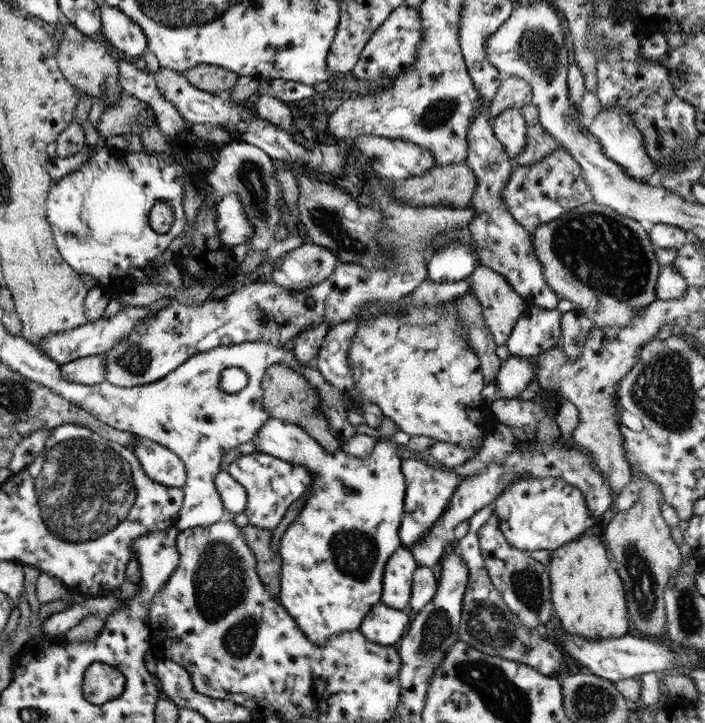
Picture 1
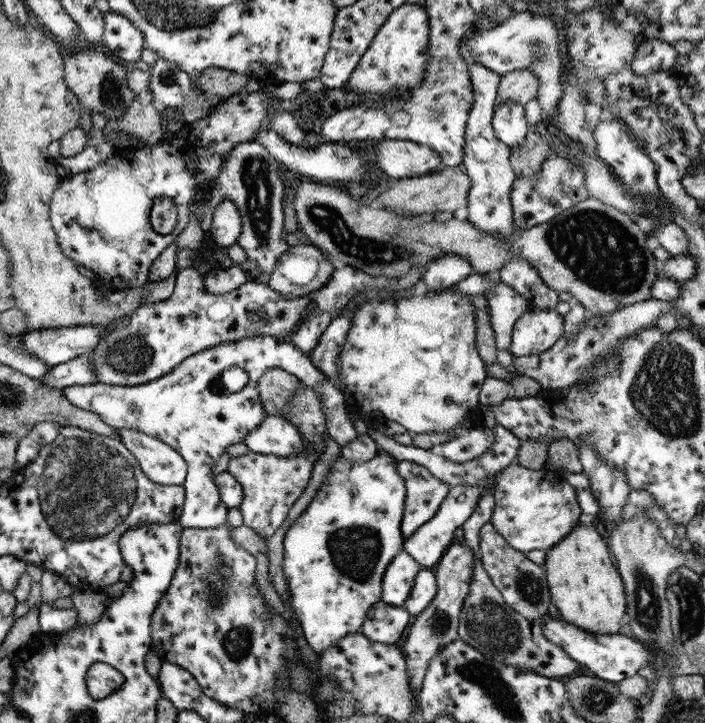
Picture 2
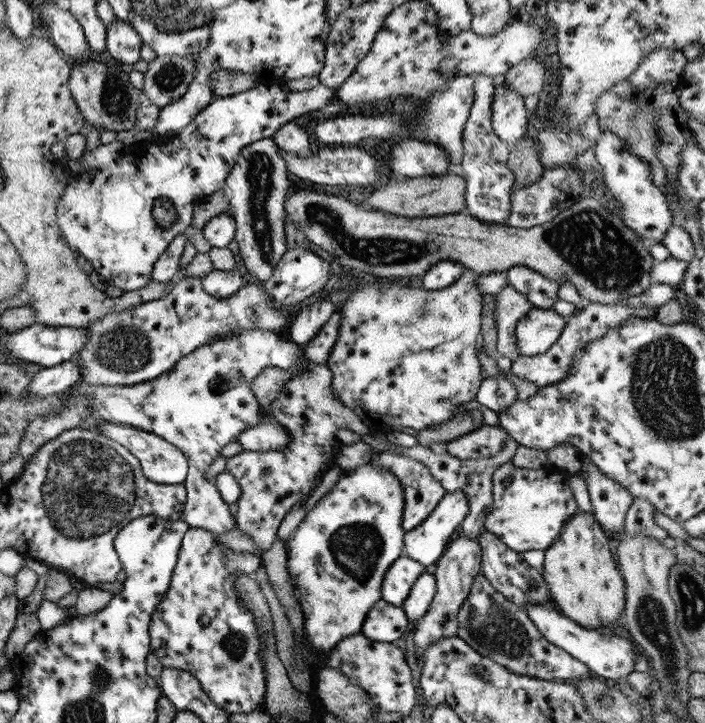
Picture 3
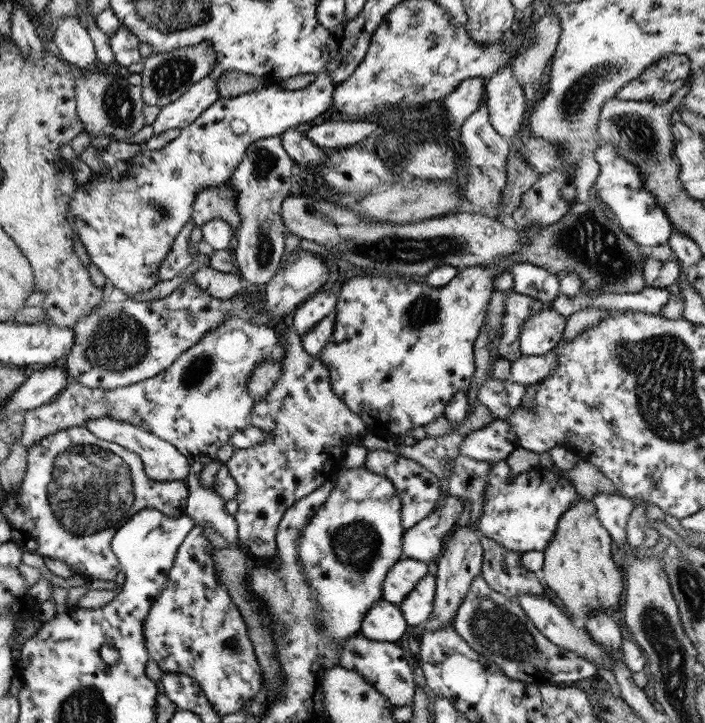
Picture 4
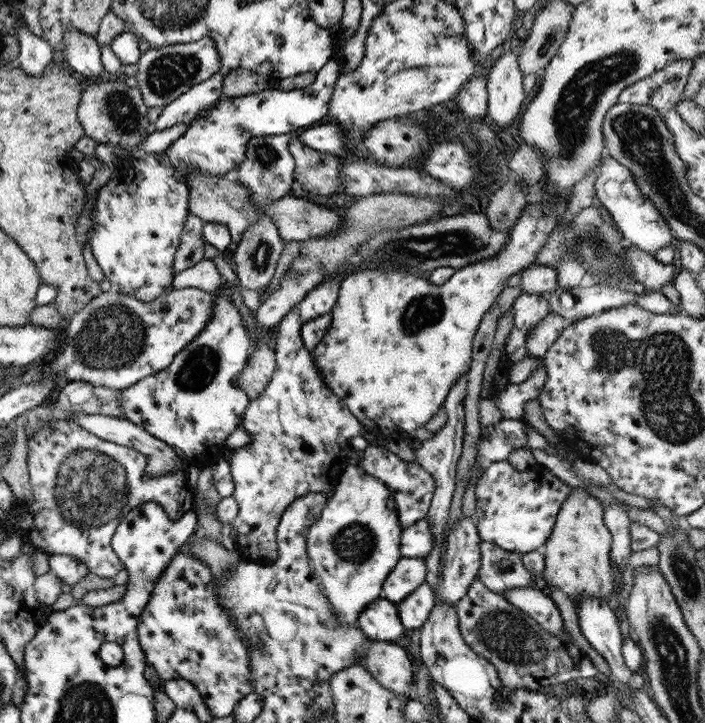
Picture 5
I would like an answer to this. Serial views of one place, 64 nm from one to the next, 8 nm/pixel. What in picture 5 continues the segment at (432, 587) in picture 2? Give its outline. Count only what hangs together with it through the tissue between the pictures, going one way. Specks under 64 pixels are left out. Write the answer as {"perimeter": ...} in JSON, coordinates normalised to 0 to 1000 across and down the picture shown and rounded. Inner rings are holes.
{"perimeter":[[[601,802],[597,809],[583,817],[569,833],[560,834],[566,859],[569,859],[572,869],[586,871],[597,866],[606,852],[609,852],[616,833],[614,815],[611,815],[611,809]]]}

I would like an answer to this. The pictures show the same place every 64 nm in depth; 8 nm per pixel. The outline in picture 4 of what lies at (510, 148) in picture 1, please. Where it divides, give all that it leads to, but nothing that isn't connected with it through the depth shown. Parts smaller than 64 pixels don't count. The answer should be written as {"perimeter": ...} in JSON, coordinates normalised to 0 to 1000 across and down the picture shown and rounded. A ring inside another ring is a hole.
{"perimeter":[[[725,86],[699,100],[688,112],[691,158],[699,180],[725,195],[736,180],[742,180],[748,147],[740,122],[725,102]]]}

